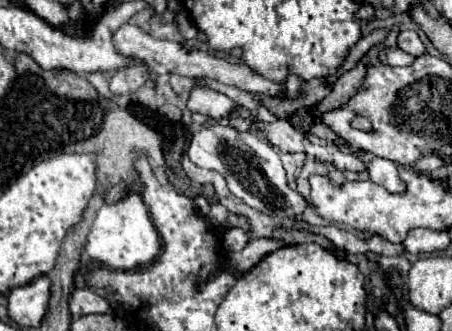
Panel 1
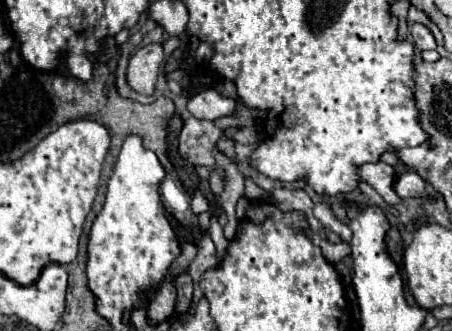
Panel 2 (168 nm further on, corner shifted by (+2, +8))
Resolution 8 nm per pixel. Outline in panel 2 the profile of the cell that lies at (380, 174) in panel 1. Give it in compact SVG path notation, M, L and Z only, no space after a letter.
M401 166L401 170L397 170L397 178L393 180L393 190L401 198L417 198L425 194L425 180L421 180L417 172Z

